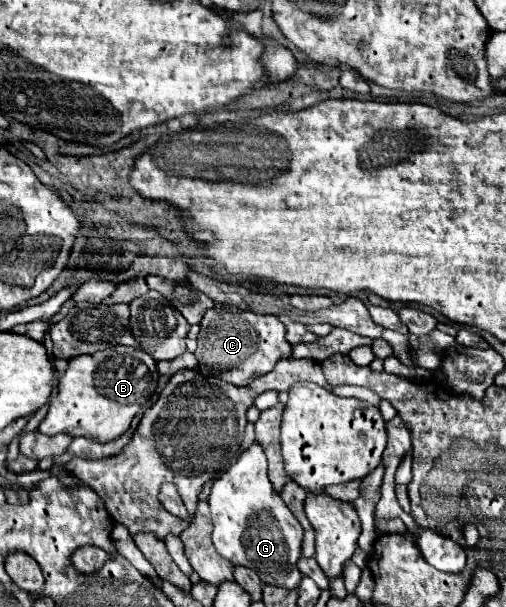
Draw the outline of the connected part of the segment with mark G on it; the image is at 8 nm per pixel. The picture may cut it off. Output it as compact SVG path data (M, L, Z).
M254 442L236 464L228 468L212 484L208 498L212 514L212 544L216 552L232 564L252 568L264 584L278 588L298 588L302 574L296 566L304 530L292 516L284 500L276 494L268 480L268 462L262 446Z

